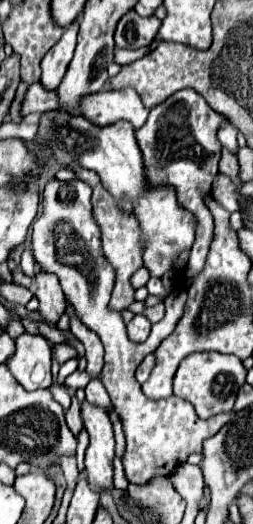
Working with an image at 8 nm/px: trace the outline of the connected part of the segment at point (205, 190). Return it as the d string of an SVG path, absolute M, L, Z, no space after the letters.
M179 90L169 96L163 104L155 106L147 118L147 122L135 132L137 142L141 146L147 178L151 184L169 184L177 190L177 198L181 206L197 216L195 242L190 251L190 257L183 278L195 278L207 260L207 252L213 240L213 214L205 204L205 198L211 194L211 184L219 174L219 160L221 160L221 142L217 138L217 130L229 122L223 114L215 112L205 98L191 90Z

